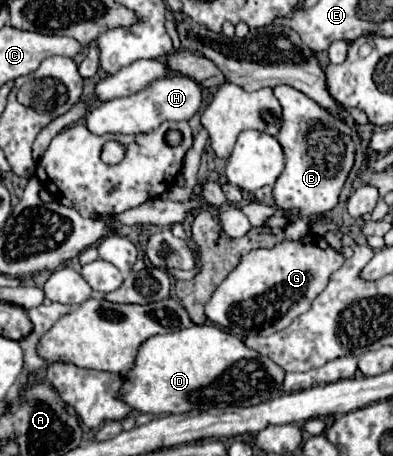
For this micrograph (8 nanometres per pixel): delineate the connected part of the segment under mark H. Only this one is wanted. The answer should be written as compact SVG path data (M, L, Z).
M173 74L165 80L157 80L151 86L127 96L127 98L115 98L107 100L103 104L97 104L85 118L87 128L93 134L141 134L151 132L159 128L165 120L189 120L203 104L203 94L199 84L191 80L189 76Z

